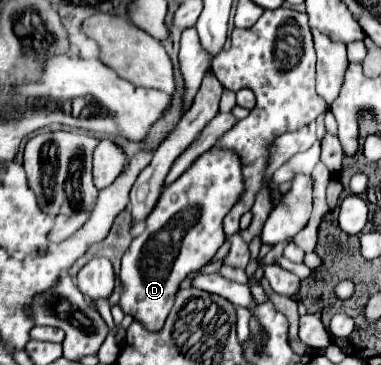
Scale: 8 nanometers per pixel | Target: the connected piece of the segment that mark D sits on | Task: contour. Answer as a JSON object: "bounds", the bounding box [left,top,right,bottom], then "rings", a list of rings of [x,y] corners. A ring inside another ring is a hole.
{"bounds":[119,147,245,333],"rings":[[[211,147],[209,151],[205,151],[175,183],[165,187],[155,209],[145,219],[145,231],[131,241],[131,247],[123,255],[121,273],[119,273],[123,285],[123,295],[119,299],[121,311],[125,315],[131,315],[135,321],[139,321],[147,331],[153,333],[161,331],[179,293],[181,281],[185,281],[189,273],[205,267],[215,257],[219,247],[225,243],[223,219],[243,193],[245,193],[245,183],[241,171],[241,157],[235,151],[221,147]]]}

